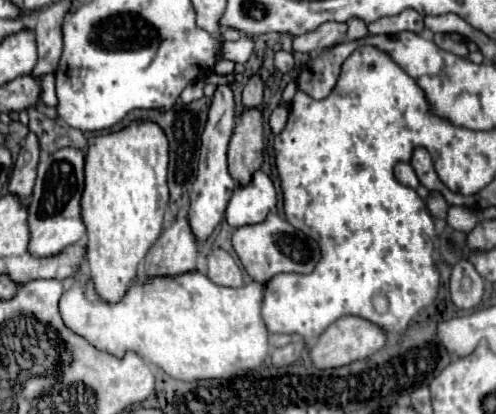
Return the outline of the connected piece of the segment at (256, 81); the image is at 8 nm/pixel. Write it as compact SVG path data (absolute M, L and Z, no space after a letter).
M251 76L241 94L243 108L259 108L261 100L263 100L263 82L259 76Z

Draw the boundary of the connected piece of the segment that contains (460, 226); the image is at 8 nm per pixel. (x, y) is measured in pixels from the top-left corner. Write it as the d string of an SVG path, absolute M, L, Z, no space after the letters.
M451 206L447 212L447 224L461 232L471 232L477 226L477 216L465 206Z

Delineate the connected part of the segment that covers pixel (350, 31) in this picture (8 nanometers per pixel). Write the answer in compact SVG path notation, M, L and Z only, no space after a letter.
M353 18L349 22L349 28L347 28L347 40L361 40L367 36L367 26L363 20L359 18Z

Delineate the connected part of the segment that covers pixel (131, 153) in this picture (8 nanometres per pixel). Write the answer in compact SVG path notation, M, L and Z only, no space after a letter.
M133 122L119 132L89 140L81 214L87 226L87 258L95 294L109 304L127 294L145 254L163 232L163 214L169 202L167 148L163 130L153 122Z

